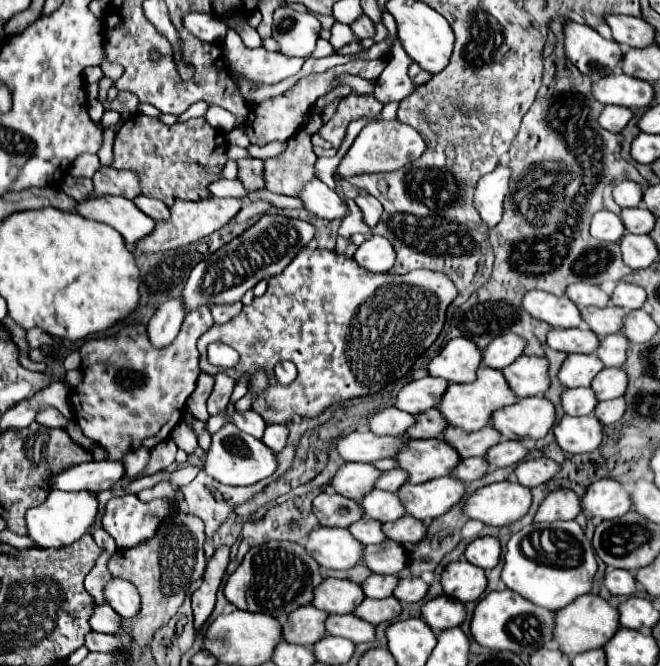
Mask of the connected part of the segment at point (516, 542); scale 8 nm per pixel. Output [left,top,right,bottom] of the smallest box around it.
[501,521,597,611]

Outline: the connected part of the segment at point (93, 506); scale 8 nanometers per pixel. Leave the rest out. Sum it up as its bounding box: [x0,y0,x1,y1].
[25,491,97,549]

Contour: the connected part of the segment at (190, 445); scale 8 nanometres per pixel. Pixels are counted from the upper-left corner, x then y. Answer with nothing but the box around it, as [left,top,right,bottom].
[170,421,198,455]

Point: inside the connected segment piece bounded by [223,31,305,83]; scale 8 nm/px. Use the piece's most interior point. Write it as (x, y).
(259, 65)

